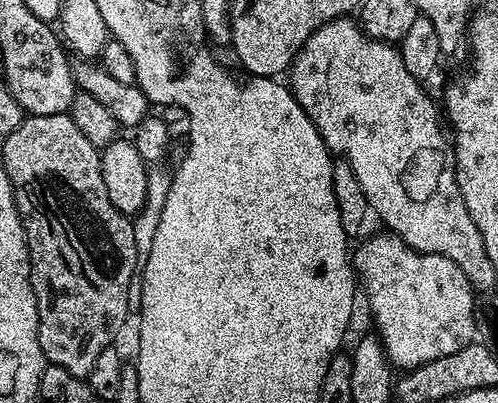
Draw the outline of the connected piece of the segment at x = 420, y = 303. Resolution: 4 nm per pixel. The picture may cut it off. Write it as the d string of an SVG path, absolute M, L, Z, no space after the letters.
M382 232L361 242L356 253L354 250L353 269L361 282L362 292L363 289L367 292L367 305L371 308L372 319L375 320L374 332L383 344L392 366L399 371L415 369L419 365L433 363L433 359L441 359L441 355L453 355L453 351L461 351L461 347L472 344L477 337L476 294L461 267L441 255L418 253L393 232Z

